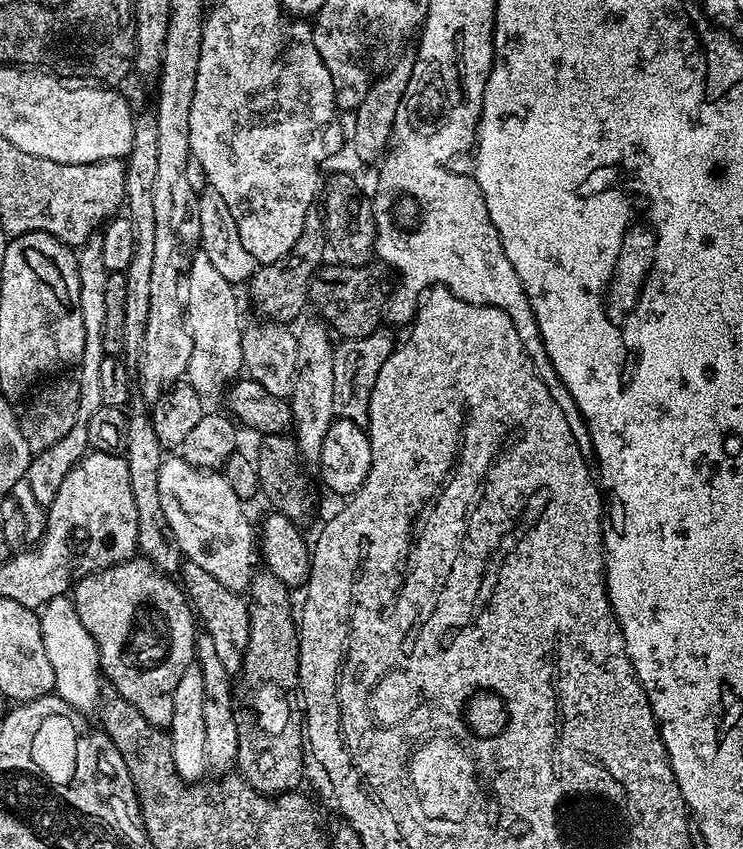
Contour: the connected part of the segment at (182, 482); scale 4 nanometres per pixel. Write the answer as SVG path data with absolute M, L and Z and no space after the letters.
M180 454L173 458L165 459L160 466L158 474L158 498L162 501L162 511L166 513L166 522L170 522L170 530L174 530L174 538L178 538L181 553L191 563L202 566L209 574L214 574L222 586L232 592L243 593L249 587L254 573L252 567L252 552L254 556L254 524L248 521L244 513L245 501L234 494L224 475L217 471L204 471L195 468L190 462L184 460Z

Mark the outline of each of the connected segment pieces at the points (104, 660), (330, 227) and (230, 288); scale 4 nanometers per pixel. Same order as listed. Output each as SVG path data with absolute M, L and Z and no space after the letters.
M133 558L123 560L120 564L110 566L101 572L90 574L86 578L82 578L74 585L74 591L71 593L71 598L76 604L78 610L78 618L82 618L82 626L86 626L86 630L94 638L96 649L100 655L100 667L103 675L108 680L114 691L122 698L126 698L126 702L130 702L130 706L134 706L134 710L138 710L138 714L142 714L142 718L146 722L150 722L155 728L167 729L170 718L174 718L174 690L178 686L178 681L181 680L182 674L186 674L186 670L193 667L194 657L196 655L196 642L198 639L197 623L194 621L194 609L187 596L184 595L184 589L179 583L176 584L171 575L159 572L154 565L143 558Z
M336 172L329 179L327 177L322 186L320 208L324 216L326 243L331 257L334 256L333 259L341 266L364 268L375 257L377 226L373 204L367 195L359 194L357 182L344 172Z
M197 251L191 257L186 273L186 315L188 328L192 331L192 353L188 363L186 382L205 402L218 401L233 381L241 375L242 323L240 304L236 301L237 289L212 265L206 254Z

